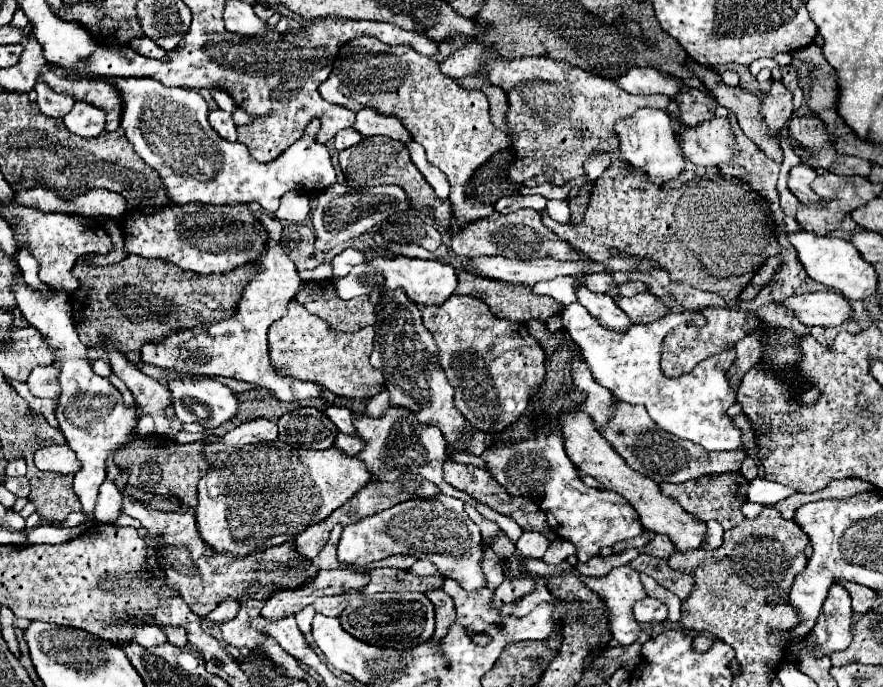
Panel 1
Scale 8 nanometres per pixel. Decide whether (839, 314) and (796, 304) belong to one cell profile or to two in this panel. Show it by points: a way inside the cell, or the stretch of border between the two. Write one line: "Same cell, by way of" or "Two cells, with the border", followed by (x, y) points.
Same cell, by way of (831, 313)

